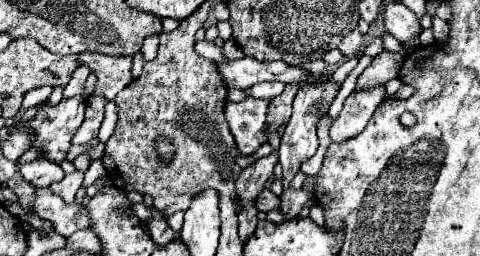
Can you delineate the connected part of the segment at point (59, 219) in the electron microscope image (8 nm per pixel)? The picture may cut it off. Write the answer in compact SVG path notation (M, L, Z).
M36 189L36 215L54 225L54 231L62 237L70 237L80 229L90 229L90 217L86 217L84 205L68 205L50 189Z

